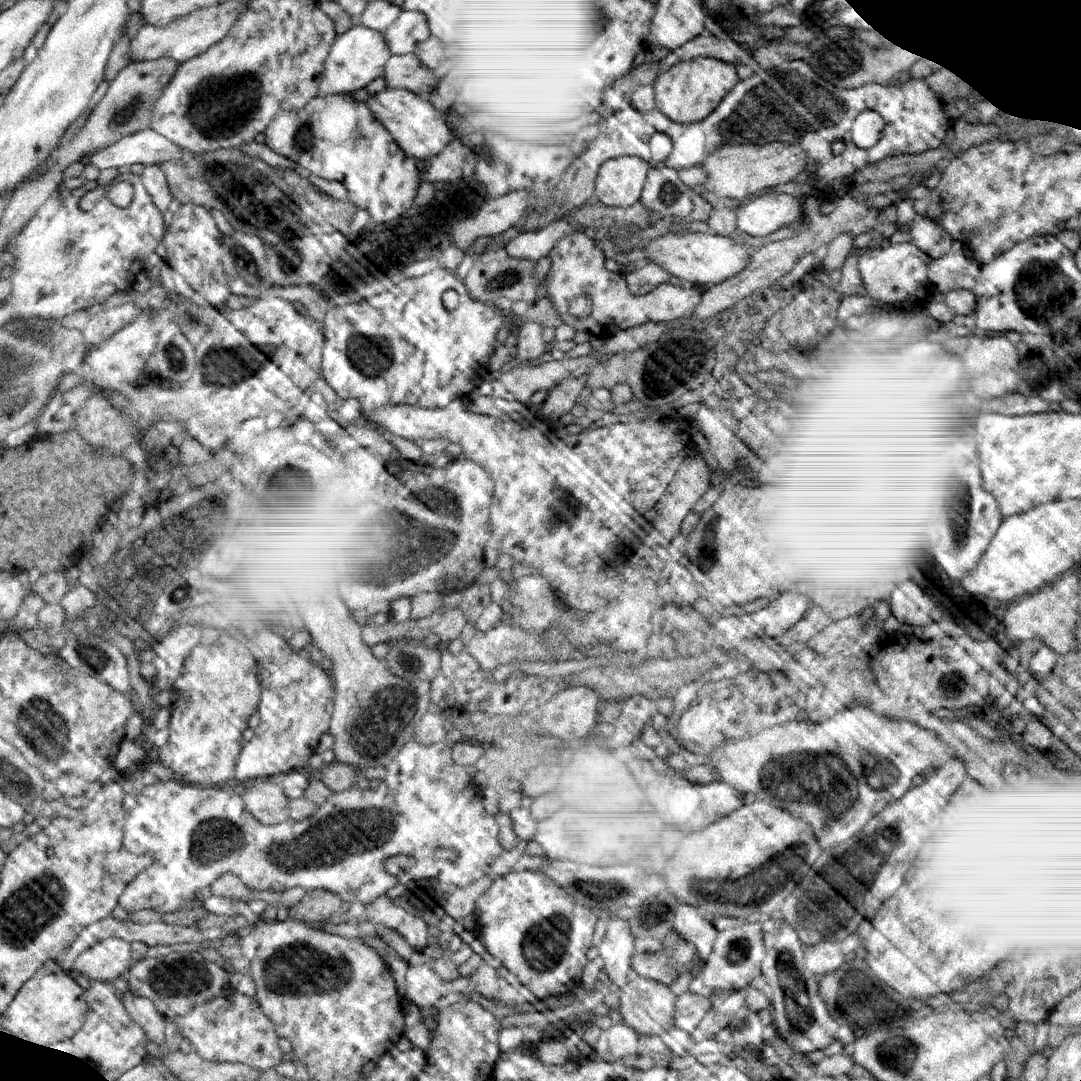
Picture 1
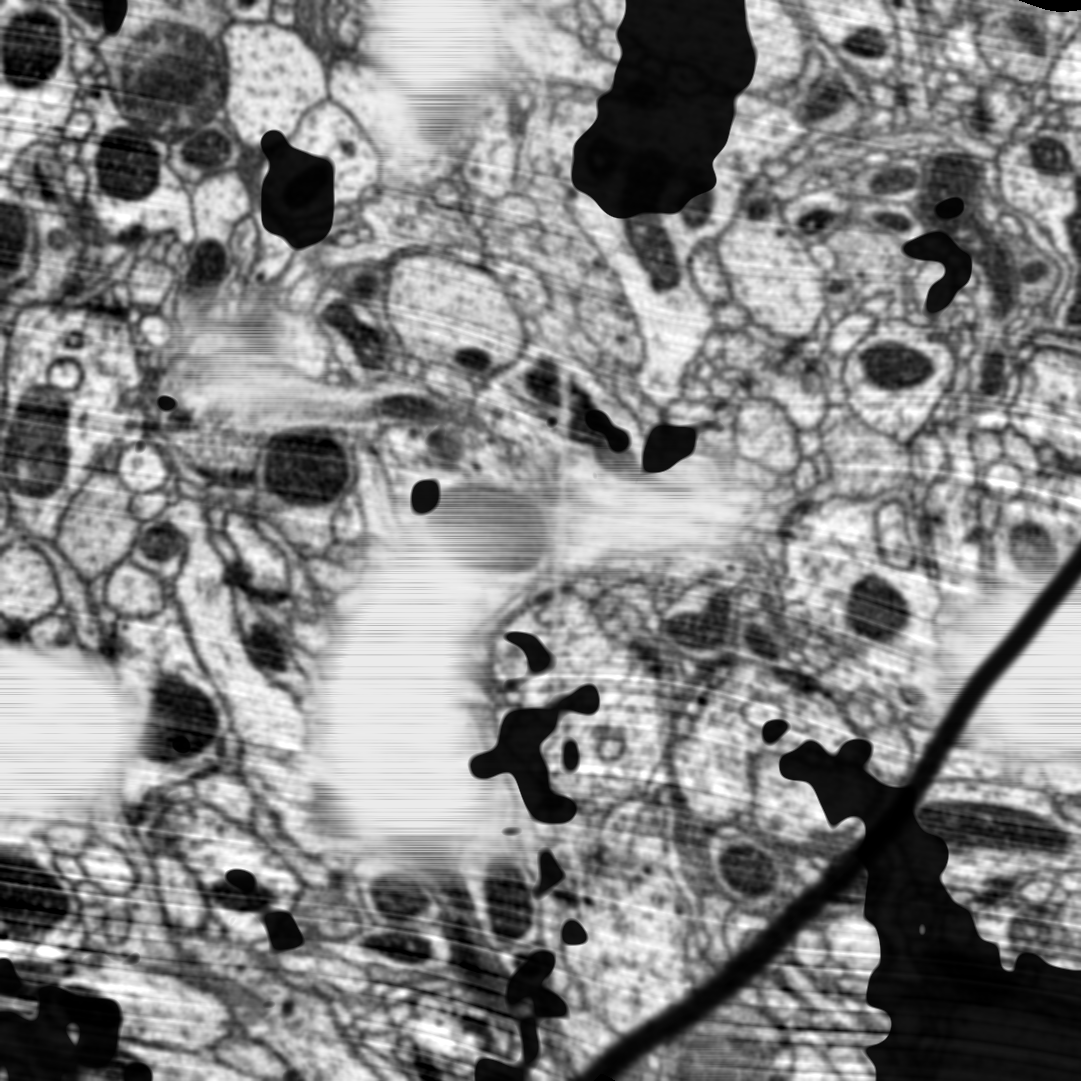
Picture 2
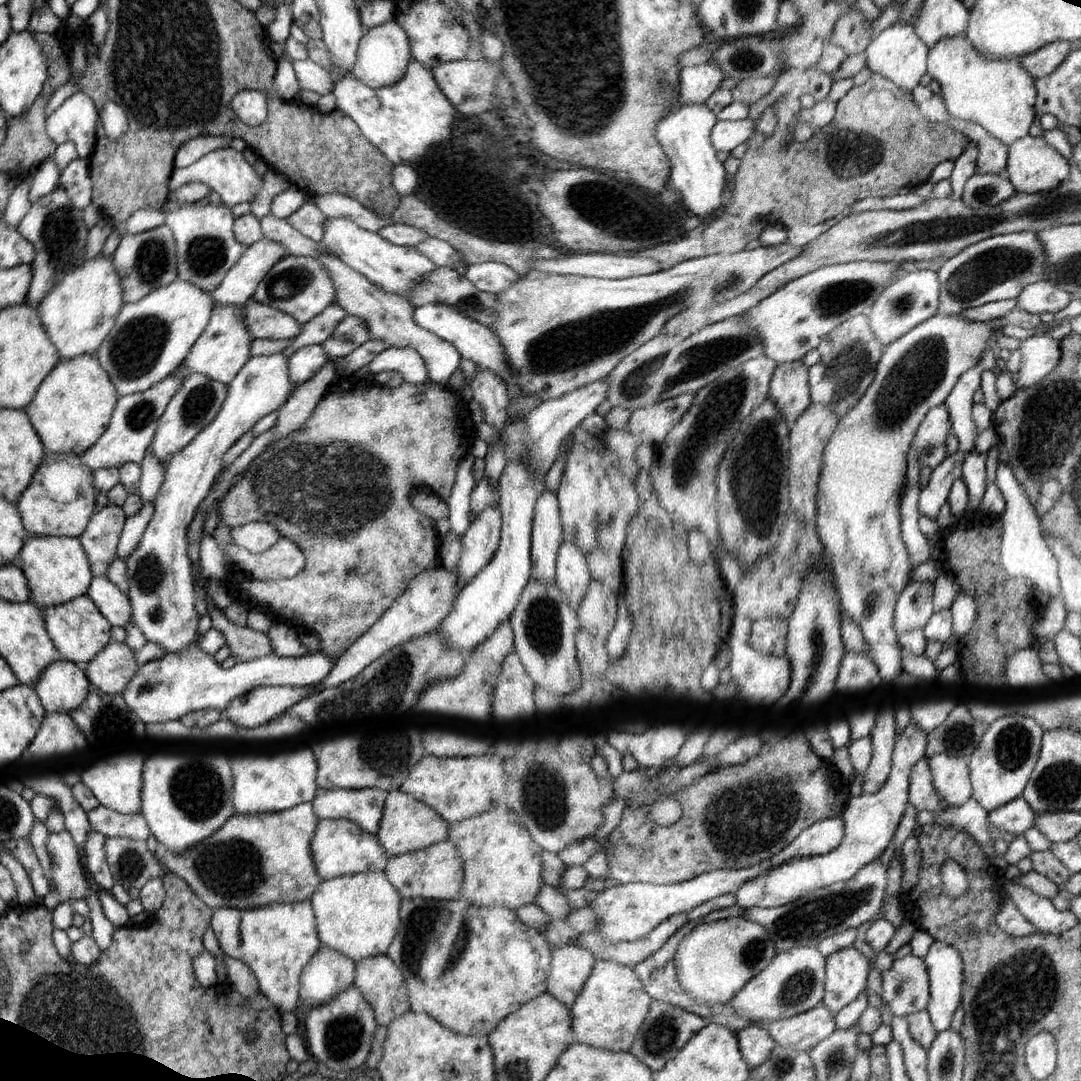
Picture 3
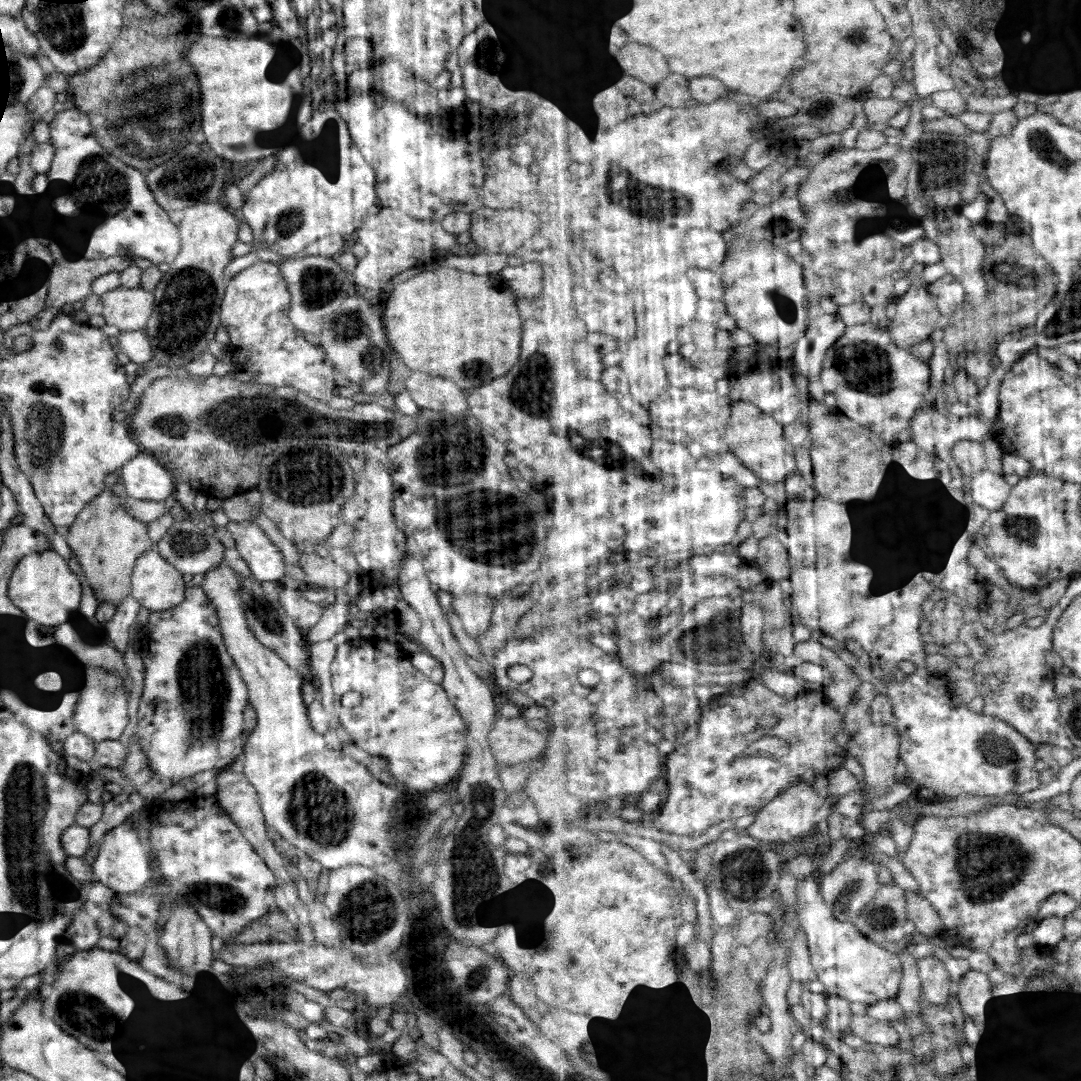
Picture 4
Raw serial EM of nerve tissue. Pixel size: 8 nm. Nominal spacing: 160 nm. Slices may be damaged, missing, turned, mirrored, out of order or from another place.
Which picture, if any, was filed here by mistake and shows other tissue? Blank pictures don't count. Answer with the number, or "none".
3

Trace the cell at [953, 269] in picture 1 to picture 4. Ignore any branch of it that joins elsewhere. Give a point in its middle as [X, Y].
[128, 310]

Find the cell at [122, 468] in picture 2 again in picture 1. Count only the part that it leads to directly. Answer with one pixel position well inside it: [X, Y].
[767, 213]

